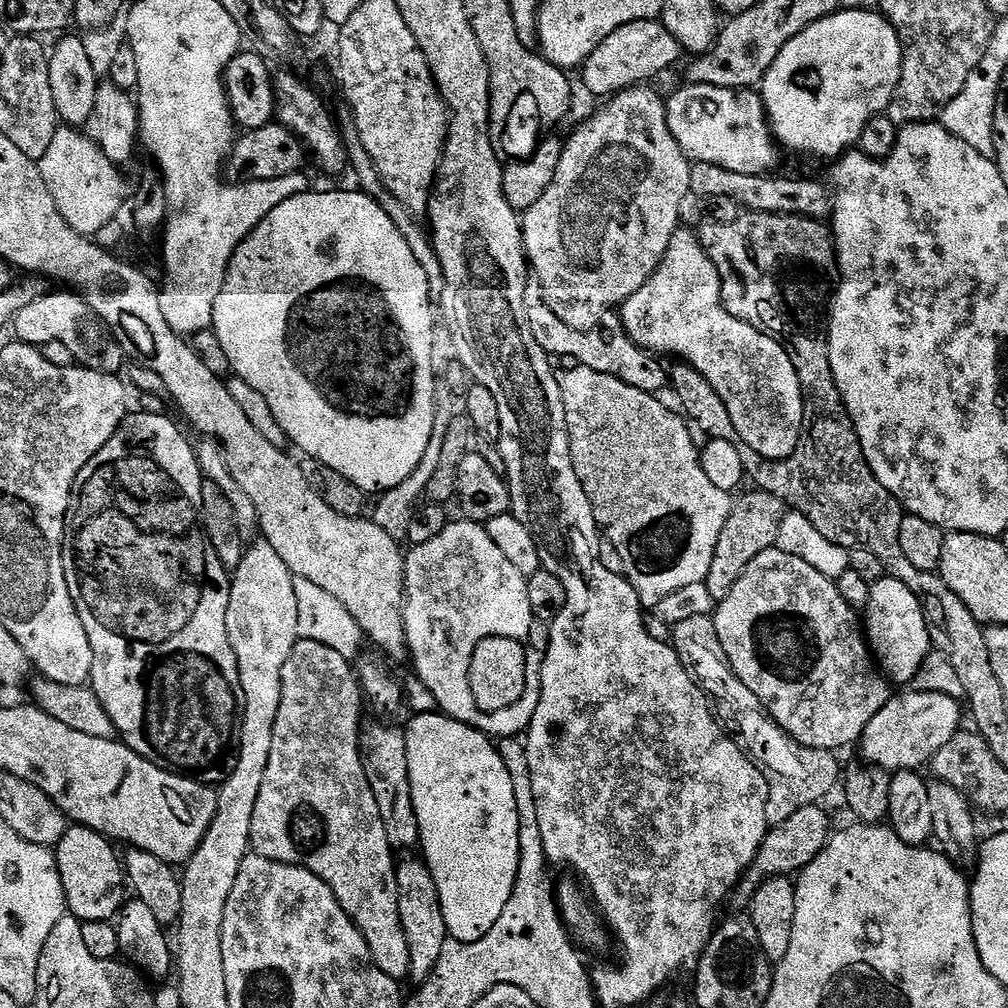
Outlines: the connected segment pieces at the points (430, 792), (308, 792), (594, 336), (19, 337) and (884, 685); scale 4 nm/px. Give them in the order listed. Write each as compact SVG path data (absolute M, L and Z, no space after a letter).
M431 711L414 717L404 732L410 790L420 827L419 847L424 848L422 859L434 878L434 886L438 886L442 918L446 918L449 937L469 944L478 942L478 938L482 938L492 929L494 922L502 918L502 910L506 910L506 902L510 902L514 890L520 857L520 819L514 798L514 782L510 782L506 762L502 762L493 737L453 720L451 716Z
M297 640L294 650L290 650L290 658L286 662L286 666L282 666L282 702L278 706L278 718L274 722L274 742L270 746L270 762L266 762L266 778L262 778L262 790L258 790L258 802L254 802L254 822L250 826L251 851L257 856L277 860L283 864L301 864L302 867L318 874L318 878L322 878L322 882L326 882L326 886L330 886L334 898L338 898L342 910L346 910L348 917L358 926L362 938L366 938L366 946L370 950L372 960L382 971L390 974L390 978L400 982L408 976L410 950L398 914L398 898L396 897L398 860L397 857L392 857L395 856L394 849L386 838L386 826L382 826L382 814L378 814L378 802L374 799L374 790L370 790L370 782L366 782L366 770L362 766L362 758L360 757L360 733L362 731L360 700L362 704L360 681L349 660L342 658L342 654L330 650L330 646L322 646L322 642Z
M535 278L529 279L526 286L526 298L524 299L528 321L534 334L534 342L542 346L549 357L560 354L570 354L577 357L582 368L589 368L598 374L606 374L626 382L626 386L634 386L634 390L642 390L653 394L667 389L670 384L670 372L667 367L659 364L657 357L645 348L639 348L626 334L624 325L619 322L613 324L597 323L591 330L571 328L554 314L552 305L544 298L544 292L540 289L540 283Z
M72 290L60 291L64 292L49 291L42 298L38 298L38 302L30 302L26 310L18 310L10 325L11 331L16 331L15 339L19 343L33 346L62 342L70 350L77 365L102 374L117 375L121 371L119 368L125 367L125 345L118 339L117 333L105 324L104 319L92 309L83 296Z
M778 547L767 548L762 554L758 554L758 558L754 558L754 562L750 562L750 566L744 568L742 578L734 582L734 590L730 590L730 594L726 594L726 598L717 603L714 609L714 619L718 638L722 642L722 650L726 650L726 658L728 665L732 667L732 673L760 699L760 705L764 707L774 723L786 735L793 736L803 748L836 752L846 747L847 744L855 745L864 735L866 726L870 726L870 718L874 718L874 714L878 714L878 710L882 710L882 706L886 706L886 702L890 699L889 681L880 671L868 647L865 633L861 631L862 624L858 619L857 609L852 608L846 599L842 598L834 581L818 574L818 570L802 562L802 558L794 558L794 554L786 554Z

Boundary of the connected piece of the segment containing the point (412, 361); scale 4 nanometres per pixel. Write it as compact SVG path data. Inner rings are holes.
M309 190L286 198L282 206L274 206L274 210L266 214L264 221L236 247L232 261L228 263L224 289L218 294L218 302L214 302L211 329L218 334L222 350L226 350L229 369L250 386L254 386L254 390L258 390L262 398L266 398L270 410L274 410L278 426L282 426L293 445L296 443L301 448L299 451L303 455L318 458L318 462L326 462L330 470L338 470L342 478L350 478L350 482L354 482L354 486L361 488L365 494L379 494L406 482L406 478L414 474L418 462L422 462L426 446L430 446L436 417L438 383L438 373L431 362L431 348L438 325L438 320L432 317L432 303L434 297L426 282L426 273L422 271L422 266L418 266L414 250L410 250L398 226L394 226L386 210L382 210L382 206L373 196L359 190Z

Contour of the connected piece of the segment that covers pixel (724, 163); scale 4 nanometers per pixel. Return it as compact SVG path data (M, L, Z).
M691 82L685 83L685 88L680 88L671 97L666 100L666 118L670 126L670 134L674 134L674 138L678 142L678 146L682 146L682 150L688 153L688 159L693 162L710 162L714 166L722 166L726 170L734 170L734 174L772 174L777 171L776 163L782 155L781 149L778 147L773 134L772 126L768 122L768 115L764 109L764 99L760 97L759 91L756 90L741 90L738 88L719 88L718 86L710 86L709 84L694 84Z

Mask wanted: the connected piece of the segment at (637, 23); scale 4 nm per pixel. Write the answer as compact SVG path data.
M659 19L631 20L626 26L614 30L614 34L610 34L610 38L602 41L598 50L586 58L582 66L584 84L594 95L611 98L626 88L652 82L659 72L666 71L679 56L682 56L679 42Z

